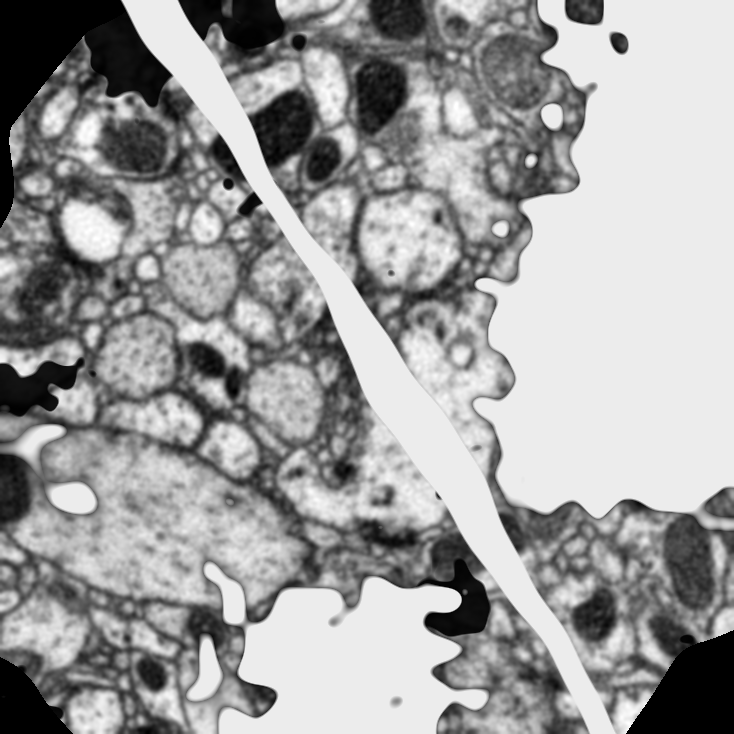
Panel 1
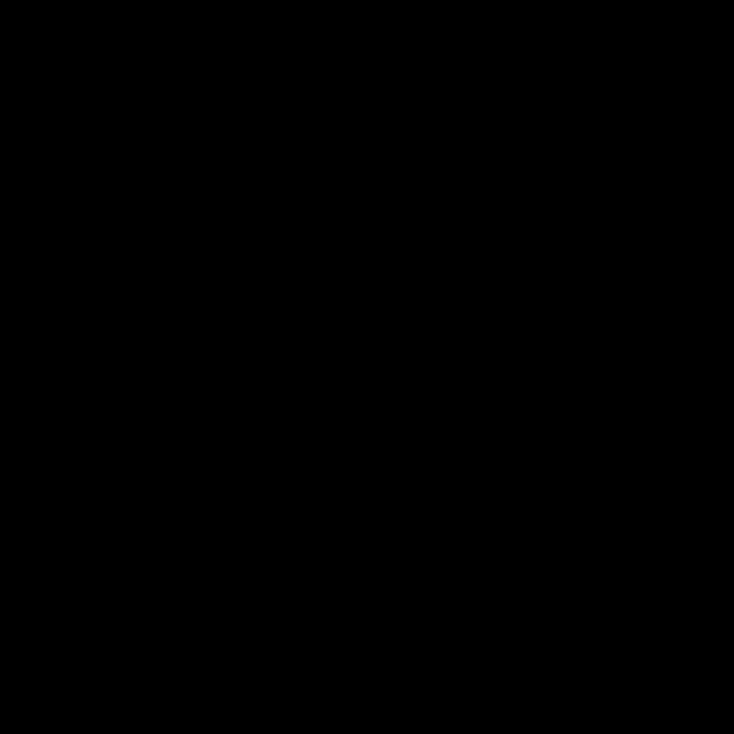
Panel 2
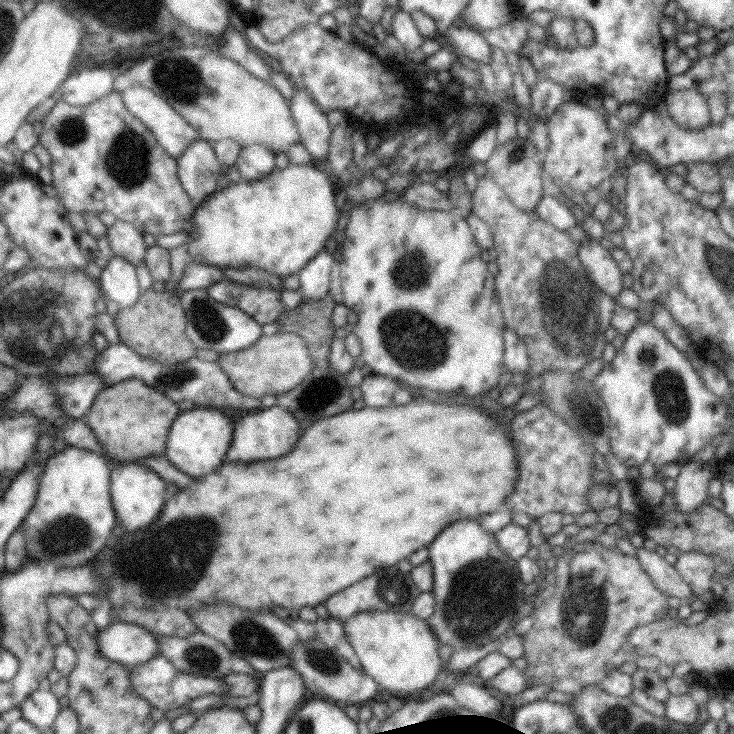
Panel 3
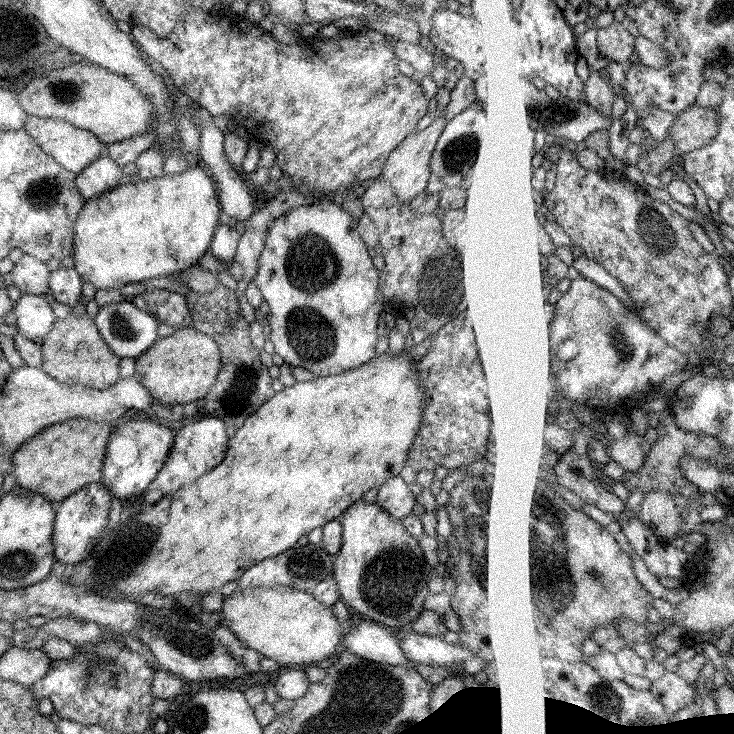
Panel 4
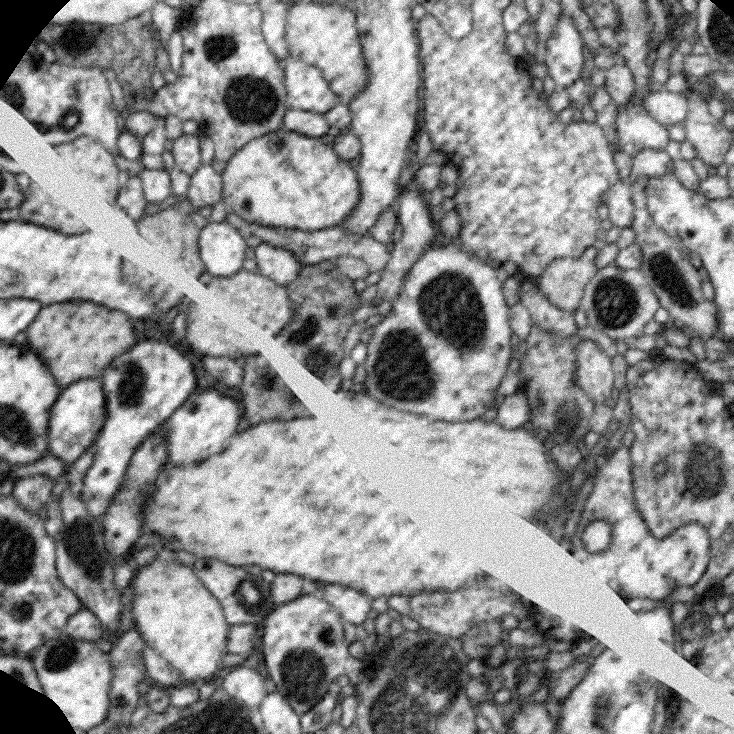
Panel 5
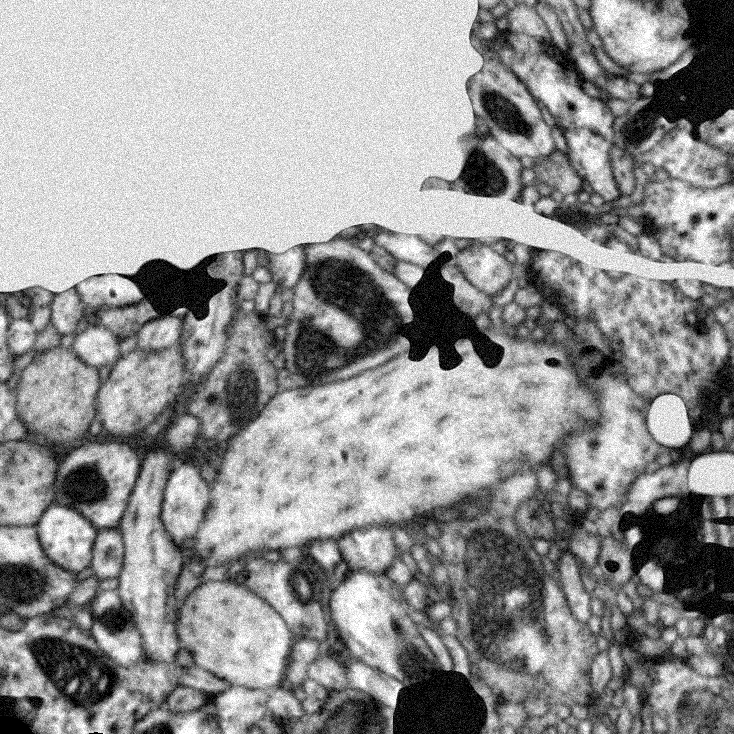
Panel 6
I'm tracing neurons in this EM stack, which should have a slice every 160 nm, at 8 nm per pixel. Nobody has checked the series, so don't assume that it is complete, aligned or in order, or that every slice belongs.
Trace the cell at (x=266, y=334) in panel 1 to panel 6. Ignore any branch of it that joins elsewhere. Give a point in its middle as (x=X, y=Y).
(x=100, y=349)

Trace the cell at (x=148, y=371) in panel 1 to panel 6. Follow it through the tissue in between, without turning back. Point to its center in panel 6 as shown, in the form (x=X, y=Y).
(x=17, y=484)

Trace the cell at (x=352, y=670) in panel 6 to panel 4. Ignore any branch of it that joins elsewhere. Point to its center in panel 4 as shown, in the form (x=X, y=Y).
(x=418, y=649)

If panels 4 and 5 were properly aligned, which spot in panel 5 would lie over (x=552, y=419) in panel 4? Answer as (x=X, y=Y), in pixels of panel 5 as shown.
(x=499, y=614)

